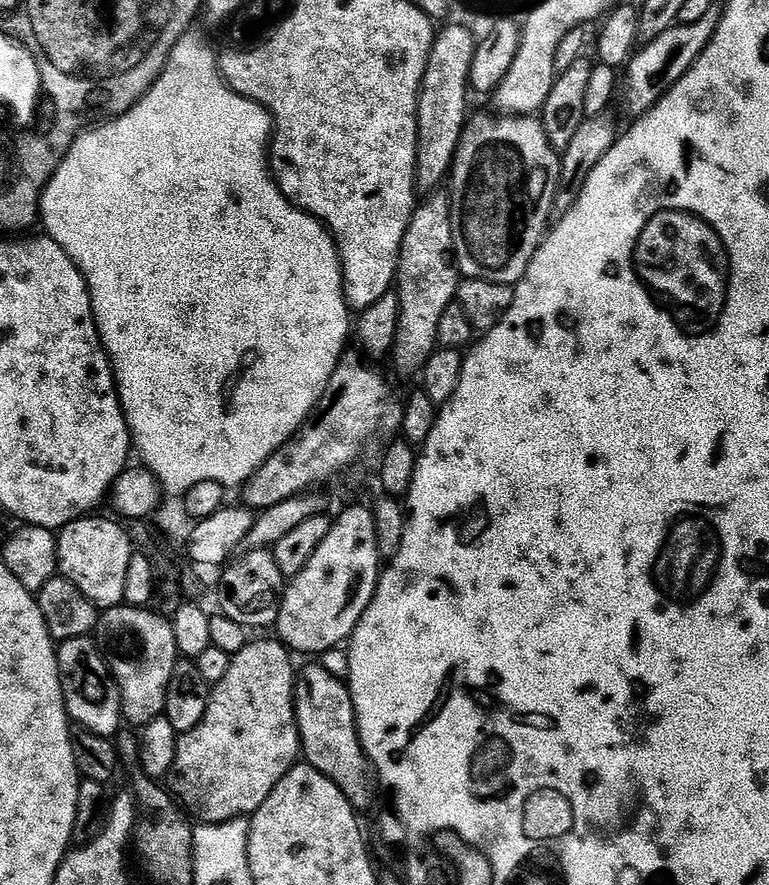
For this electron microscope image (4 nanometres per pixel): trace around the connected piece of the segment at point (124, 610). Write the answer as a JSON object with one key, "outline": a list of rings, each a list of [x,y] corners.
{"outline":[[[121,606],[101,611],[94,633],[112,677],[120,687],[122,716],[133,729],[143,730],[163,717],[166,690],[178,663],[174,630],[167,619],[150,616],[144,606]]]}

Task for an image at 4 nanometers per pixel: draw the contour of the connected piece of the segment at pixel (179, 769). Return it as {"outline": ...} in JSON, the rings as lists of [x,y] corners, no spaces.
{"outline":[[[279,639],[256,640],[253,644],[252,641],[245,643],[243,650],[237,656],[232,657],[232,661],[224,677],[211,689],[210,695],[208,696],[206,714],[202,718],[202,722],[198,722],[198,726],[194,726],[194,730],[183,733],[179,737],[176,746],[174,766],[172,767],[170,775],[167,777],[166,784],[173,797],[178,801],[181,809],[193,821],[199,822],[200,824],[224,824],[228,820],[251,817],[253,812],[260,809],[262,802],[266,802],[266,798],[270,798],[274,786],[278,786],[281,778],[290,769],[296,767],[298,761],[301,759],[300,731],[298,730],[298,722],[296,721],[296,681],[298,679],[298,668],[292,665],[292,659],[294,659],[293,653]]]}

